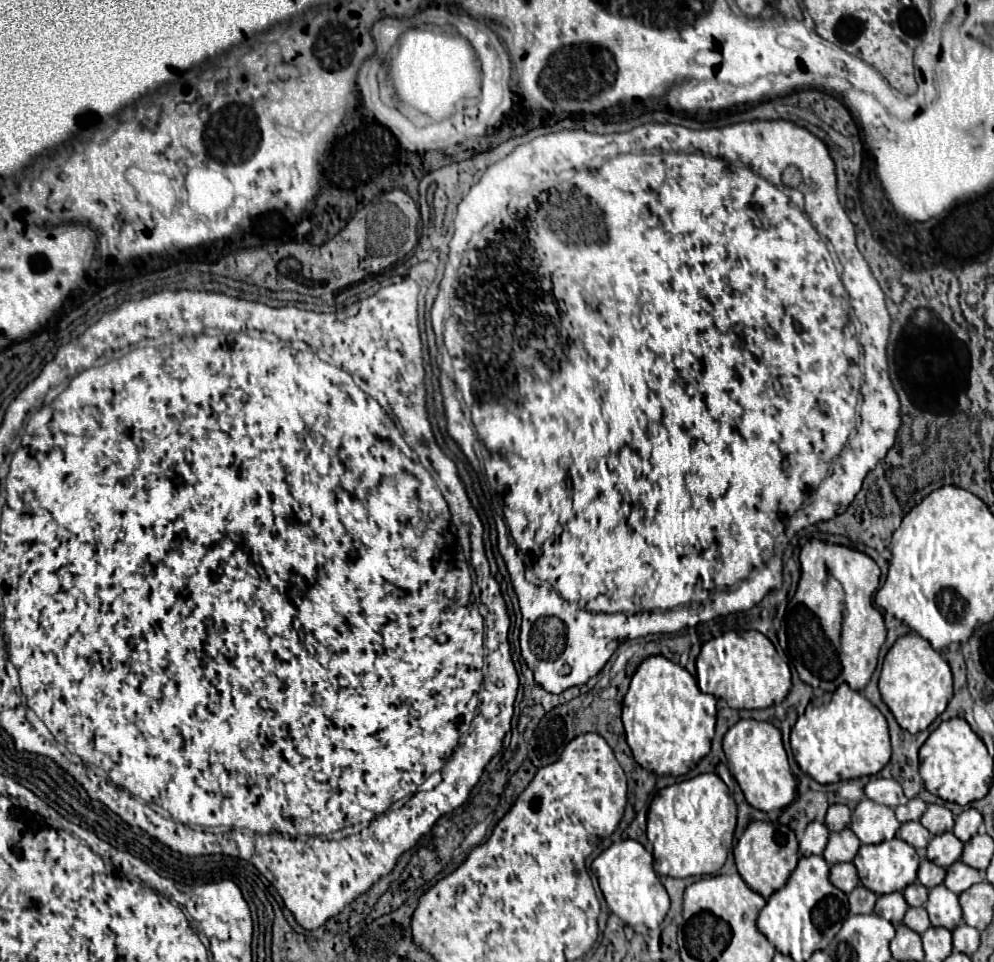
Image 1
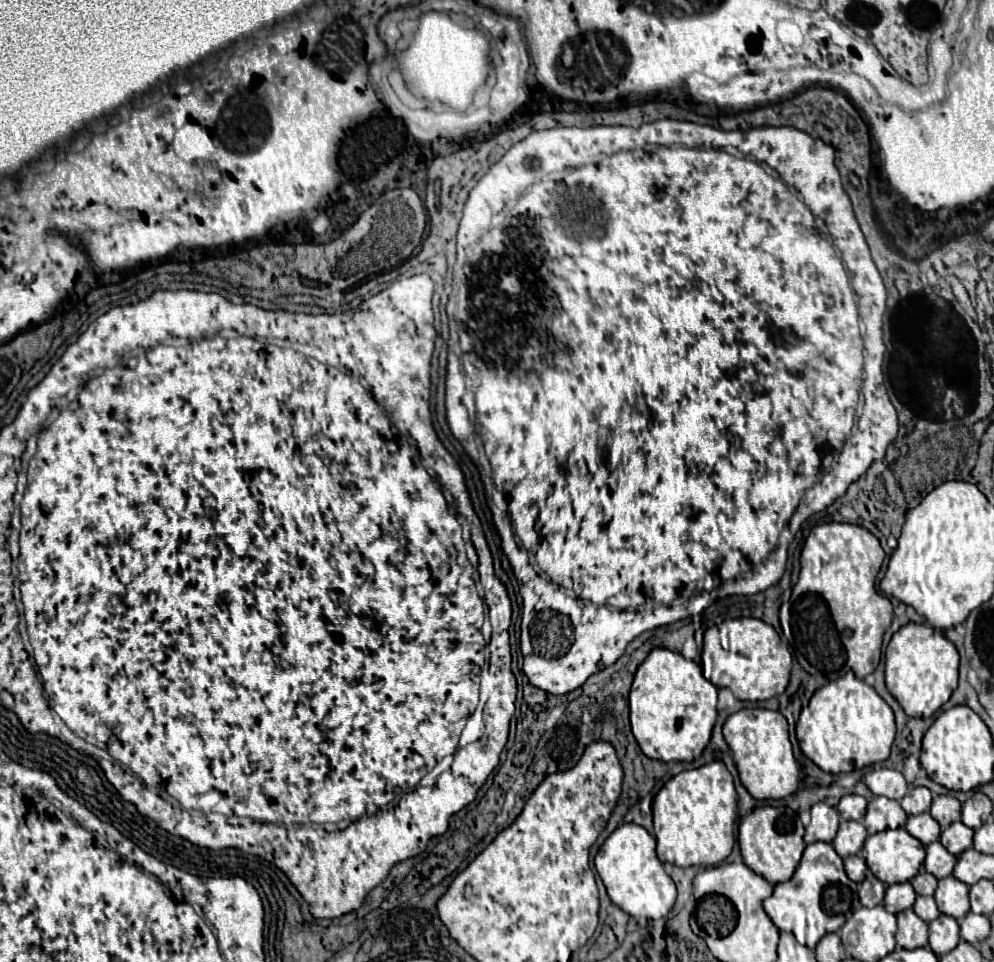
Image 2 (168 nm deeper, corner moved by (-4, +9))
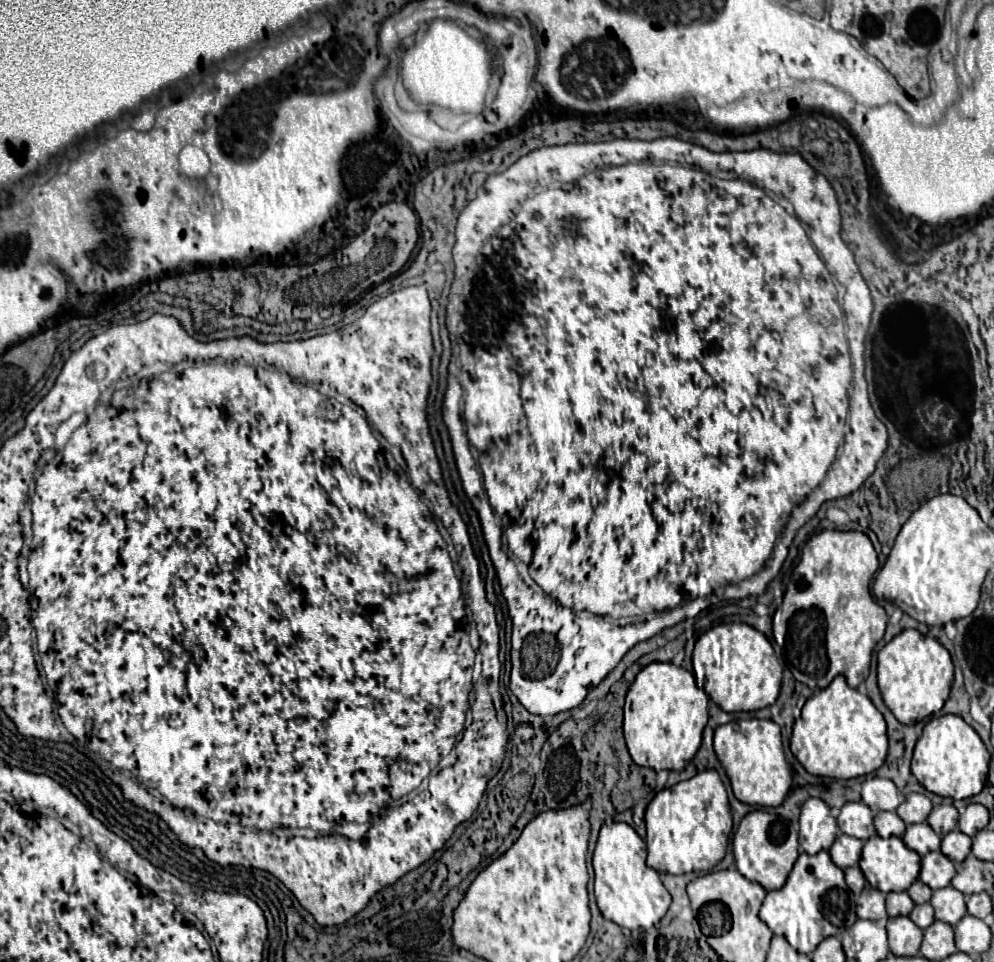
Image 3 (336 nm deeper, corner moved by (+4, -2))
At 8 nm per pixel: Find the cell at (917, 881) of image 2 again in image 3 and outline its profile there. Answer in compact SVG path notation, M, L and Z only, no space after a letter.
M915 880L915 882L911 884L911 888L907 890L907 894L911 896L911 900L913 900L915 904L923 904L923 902L929 902L933 890L931 890L927 884L923 884L921 880Z

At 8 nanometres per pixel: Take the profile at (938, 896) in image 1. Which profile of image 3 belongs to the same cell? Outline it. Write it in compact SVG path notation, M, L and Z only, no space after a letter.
M953 886L935 890L931 904L935 908L935 918L941 922L947 922L951 926L955 926L967 912L963 894L959 890L955 890Z

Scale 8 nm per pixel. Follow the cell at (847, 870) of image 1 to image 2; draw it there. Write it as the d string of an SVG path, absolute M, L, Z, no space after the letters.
M851 855L851 857L845 857L843 859L845 863L845 873L851 881L855 883L861 883L865 879L865 871L867 871L867 863L861 855Z

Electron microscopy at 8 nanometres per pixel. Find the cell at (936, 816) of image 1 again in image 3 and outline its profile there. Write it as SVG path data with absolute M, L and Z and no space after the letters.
M941 804L941 806L933 808L927 822L939 836L945 836L957 828L957 820L959 820L957 808L953 804Z

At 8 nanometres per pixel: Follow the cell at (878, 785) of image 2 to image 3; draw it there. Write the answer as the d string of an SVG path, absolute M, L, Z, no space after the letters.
M873 776L863 782L861 796L863 796L863 802L875 812L895 810L901 804L901 794L897 786L891 780L879 778L879 776Z

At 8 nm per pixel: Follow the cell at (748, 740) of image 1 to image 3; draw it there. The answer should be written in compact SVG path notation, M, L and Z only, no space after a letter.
M733 720L715 730L715 754L725 768L737 800L751 806L779 806L791 788L791 770L785 762L781 728L773 720Z

